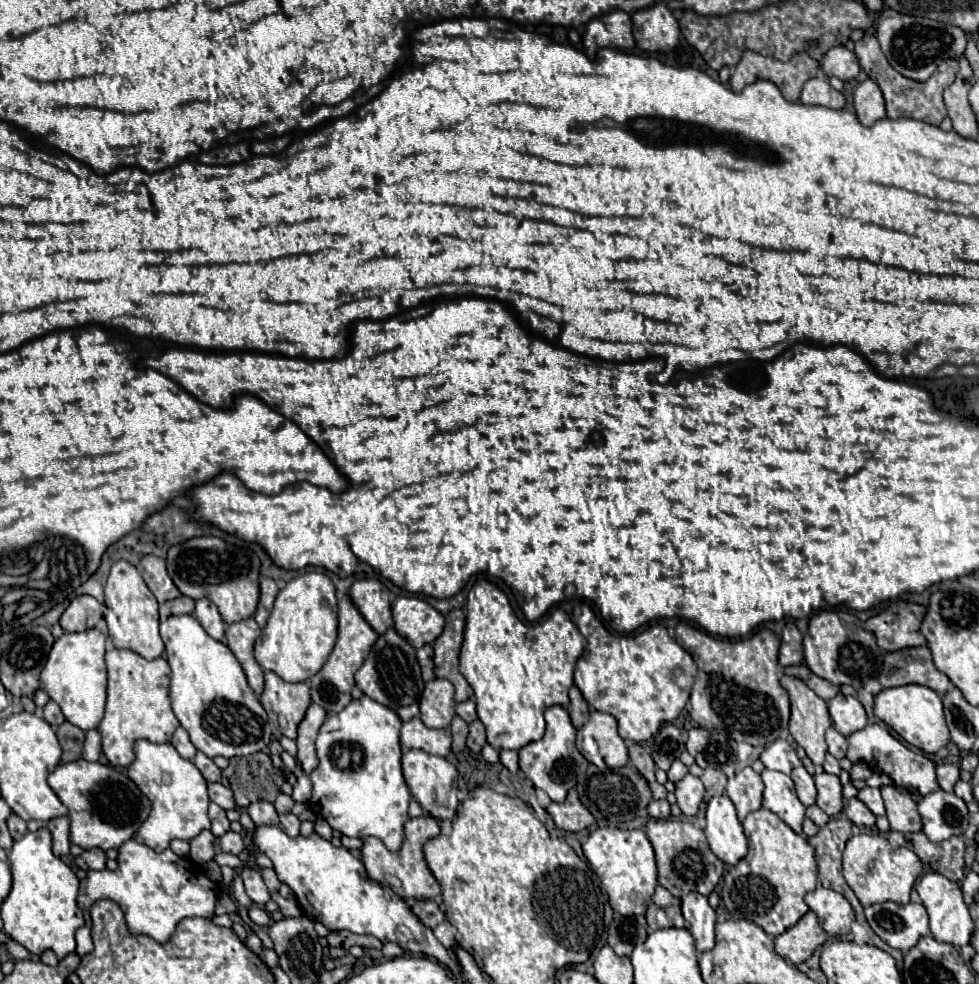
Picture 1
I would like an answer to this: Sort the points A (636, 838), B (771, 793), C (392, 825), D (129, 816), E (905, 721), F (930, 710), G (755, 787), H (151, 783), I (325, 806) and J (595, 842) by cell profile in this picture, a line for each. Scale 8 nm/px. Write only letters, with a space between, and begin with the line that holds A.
A J
B
C I
D
E F
G
H

